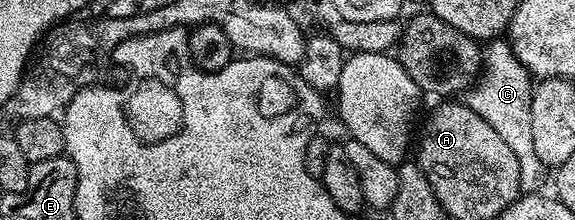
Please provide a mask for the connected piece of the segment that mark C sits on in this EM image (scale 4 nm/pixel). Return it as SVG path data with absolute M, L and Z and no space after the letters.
M497 38L484 49L483 71L467 92L469 108L479 114L479 118L483 118L483 122L487 122L499 134L499 138L507 142L507 146L511 146L519 162L521 187L529 194L540 189L537 187L540 186L545 172L547 173L547 166L541 161L539 154L535 154L535 138L531 138L531 102L534 87L534 77L513 53L512 43Z

